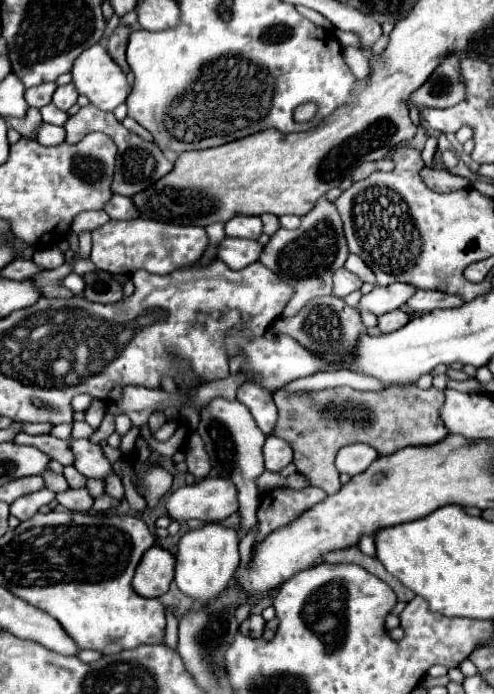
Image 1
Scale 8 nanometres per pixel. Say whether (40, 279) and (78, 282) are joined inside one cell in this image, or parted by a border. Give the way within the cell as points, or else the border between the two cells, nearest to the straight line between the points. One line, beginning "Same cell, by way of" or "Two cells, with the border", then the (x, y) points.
Two cells, with the border (72, 272), (62, 279), (61, 284), (72, 291), (75, 296)

